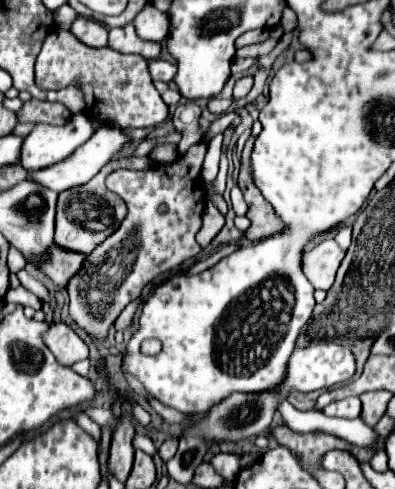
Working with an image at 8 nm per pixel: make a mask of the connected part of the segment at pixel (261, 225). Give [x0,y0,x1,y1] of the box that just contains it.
[238,136,284,242]

